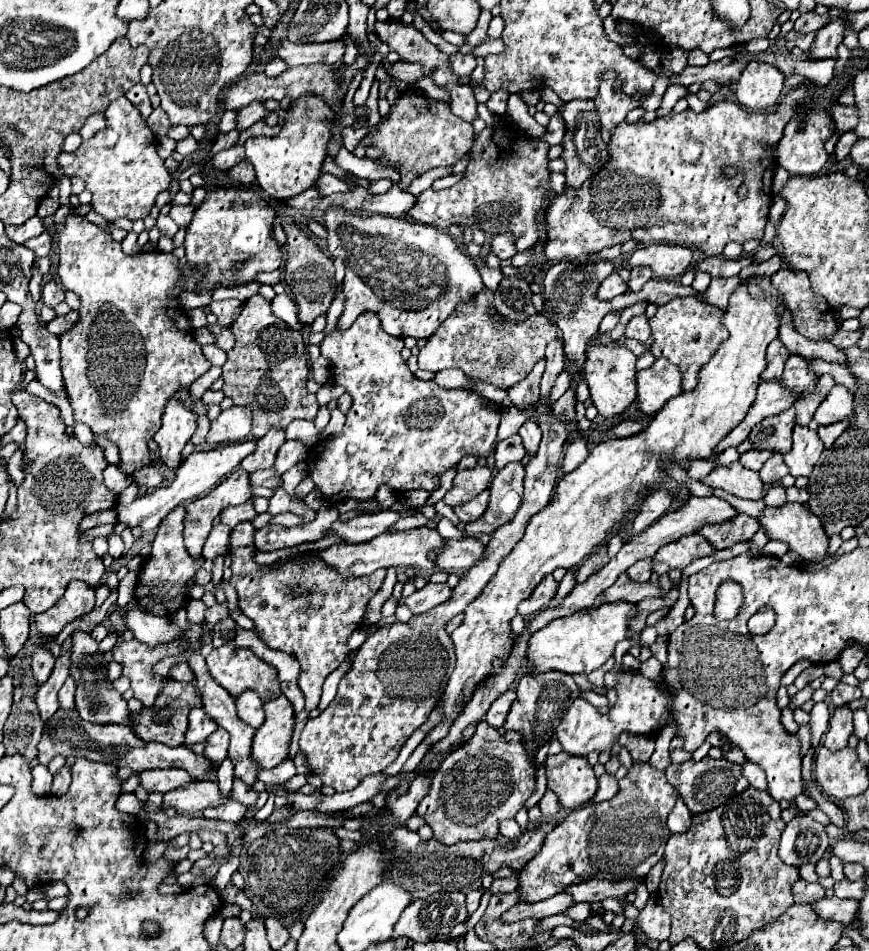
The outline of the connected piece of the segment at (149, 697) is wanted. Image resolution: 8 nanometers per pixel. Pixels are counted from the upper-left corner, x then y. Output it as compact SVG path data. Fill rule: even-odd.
M137 639L123 641L113 647L113 659L123 665L123 675L131 679L131 689L143 707L153 705L165 681L163 677L155 677L151 673L153 665L157 665L163 657L177 657L177 649L181 649L181 645L169 645L169 649L149 649L149 645L141 645Z

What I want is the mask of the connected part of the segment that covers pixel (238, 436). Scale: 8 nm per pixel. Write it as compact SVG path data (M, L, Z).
M231 407L227 411L221 411L217 419L211 421L211 429L205 437L205 441L211 447L227 445L227 443L239 443L245 441L251 433L251 413L245 407Z

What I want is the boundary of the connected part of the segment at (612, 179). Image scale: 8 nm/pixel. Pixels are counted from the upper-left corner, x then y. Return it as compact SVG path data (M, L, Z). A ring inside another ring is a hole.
M807 87L793 89L785 101L771 113L753 113L731 101L713 103L707 111L695 113L691 109L683 113L667 113L655 121L621 121L609 143L609 161L599 169L593 179L585 181L579 189L565 187L561 195L555 195L547 207L547 241L545 257L553 261L577 259L581 255L599 253L603 247L621 245L625 241L663 241L685 247L697 247L705 255L721 255L729 241L745 243L749 239L761 241L769 207L773 203L773 171L775 159L769 157L765 145L775 147L781 141L781 133L797 107L803 107ZM731 165L737 169L733 179L725 179L721 169ZM747 185L747 195L741 199L737 189Z

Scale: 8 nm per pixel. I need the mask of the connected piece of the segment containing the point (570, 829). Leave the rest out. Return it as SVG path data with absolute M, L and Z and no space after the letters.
M635 763L619 781L619 793L613 799L585 803L573 809L551 833L547 833L541 853L521 871L519 893L523 901L543 901L589 879L623 881L629 877L645 877L663 857L665 843L671 837L667 817L677 797L677 789L667 781L663 771L647 763Z

